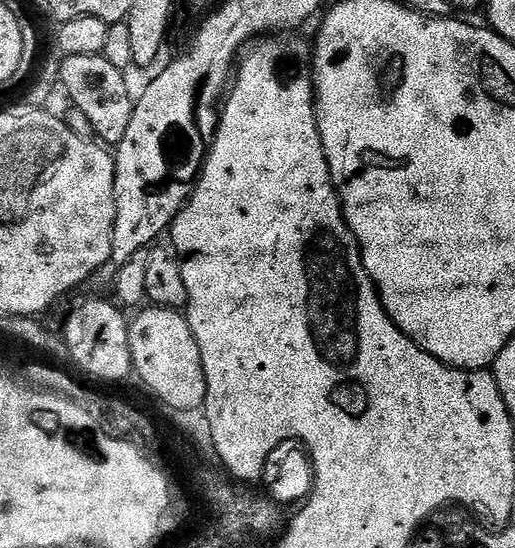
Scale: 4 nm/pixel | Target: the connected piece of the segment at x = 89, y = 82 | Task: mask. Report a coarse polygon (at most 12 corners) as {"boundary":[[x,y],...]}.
{"boundary":[[103,54],[66,56],[57,79],[104,144],[118,145],[135,99]]}

